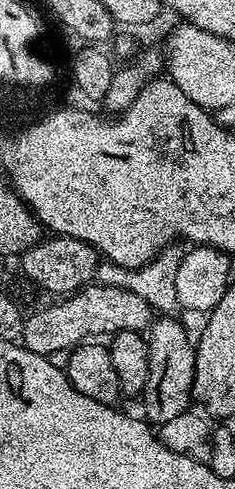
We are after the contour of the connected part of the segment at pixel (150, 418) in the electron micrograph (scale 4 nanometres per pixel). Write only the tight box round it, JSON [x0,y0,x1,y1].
[141,316,194,426]

